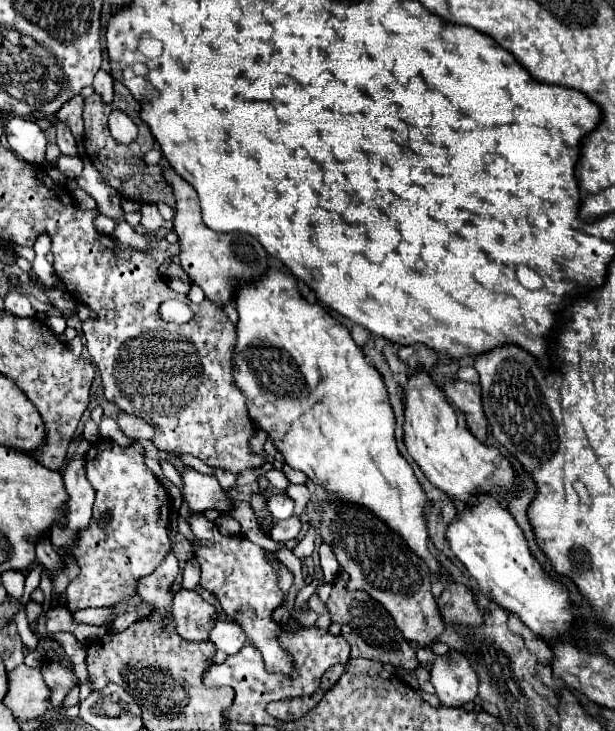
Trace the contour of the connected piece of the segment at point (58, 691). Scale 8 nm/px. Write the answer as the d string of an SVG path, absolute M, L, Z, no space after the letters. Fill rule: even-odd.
M45 659L41 663L41 675L43 675L47 687L51 689L53 707L59 707L63 697L69 693L69 689L77 685L77 677L75 677L73 667L65 667L53 659Z

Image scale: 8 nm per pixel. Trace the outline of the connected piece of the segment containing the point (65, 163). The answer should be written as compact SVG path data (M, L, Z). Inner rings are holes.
M59 155L57 159L57 169L69 177L69 179L77 179L83 171L83 161L79 157L69 157L69 155Z

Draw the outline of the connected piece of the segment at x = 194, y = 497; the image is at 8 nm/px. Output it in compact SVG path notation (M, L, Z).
M195 469L183 471L183 499L197 513L205 509L217 509L219 513L229 515L233 511L233 499L223 493L215 477L201 475Z

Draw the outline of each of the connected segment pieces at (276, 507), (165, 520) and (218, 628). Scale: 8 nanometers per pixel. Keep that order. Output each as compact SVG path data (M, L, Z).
M285 493L273 495L269 499L269 509L271 509L275 519L287 519L287 517L291 517L293 515L293 507L295 507L293 499L289 495L285 495Z
M99 439L91 443L91 449L85 455L87 461L87 479L97 491L97 499L93 505L91 523L77 533L75 547L71 547L71 555L79 565L79 575L67 585L67 609L71 613L85 607L111 607L131 599L137 593L137 581L149 573L167 557L171 551L169 541L169 521L171 521L171 499L161 481L149 471L145 465L145 451L139 441L129 447L117 445L113 439Z
M217 621L215 627L211 629L209 639L217 645L217 649L223 649L227 655L235 655L245 645L251 643L245 631L237 623L231 623L231 621Z

